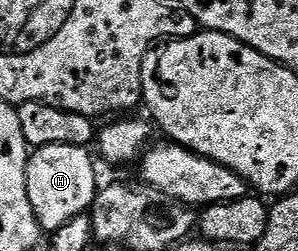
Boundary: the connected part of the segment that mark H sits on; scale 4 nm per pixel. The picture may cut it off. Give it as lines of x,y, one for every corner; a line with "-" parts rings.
44,146
29,153
26,161
28,202
32,202
38,224
47,233
53,234
60,226
72,222
72,218
89,213
100,187
90,151
89,147
80,146

